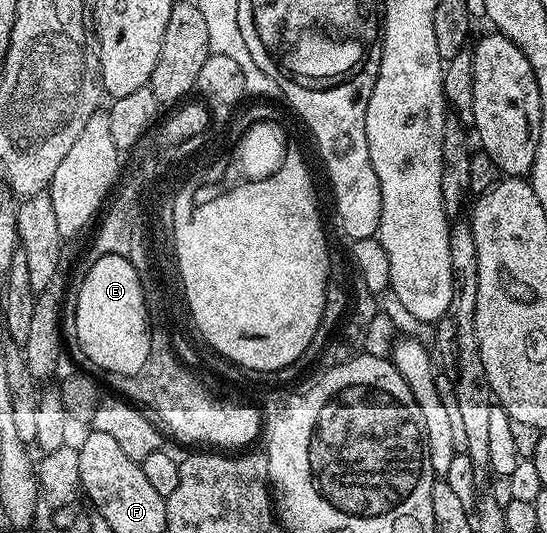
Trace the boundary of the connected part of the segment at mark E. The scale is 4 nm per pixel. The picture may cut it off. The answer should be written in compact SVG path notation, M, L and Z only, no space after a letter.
M122 256L98 258L89 267L77 303L78 345L101 372L133 375L146 365L151 333L142 285L134 265Z

